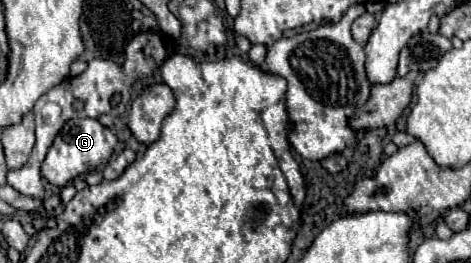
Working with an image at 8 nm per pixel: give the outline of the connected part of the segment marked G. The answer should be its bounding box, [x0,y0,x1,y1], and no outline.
[41,119,117,187]

